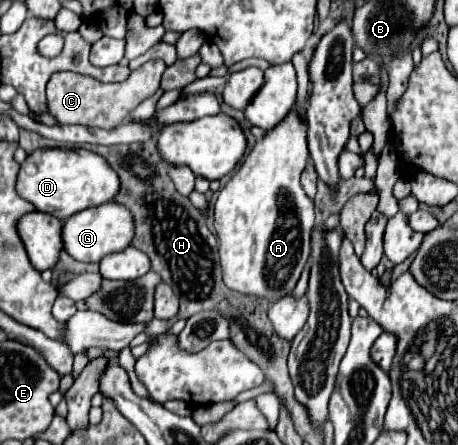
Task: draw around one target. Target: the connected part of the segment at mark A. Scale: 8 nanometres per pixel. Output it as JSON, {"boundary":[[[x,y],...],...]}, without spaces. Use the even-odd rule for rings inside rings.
{"boundary":[[[292,107],[286,121],[256,141],[216,199],[214,227],[220,241],[224,283],[238,293],[278,301],[296,287],[308,261],[314,203],[300,185],[300,175],[310,157],[306,129],[306,119]]]}

